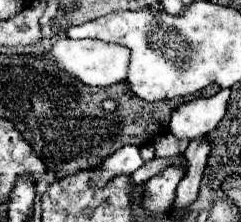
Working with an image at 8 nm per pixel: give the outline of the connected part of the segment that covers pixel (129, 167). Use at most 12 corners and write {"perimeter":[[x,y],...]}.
{"perimeter":[[124,146],[98,166],[92,184],[132,174],[142,164],[138,146]]}

